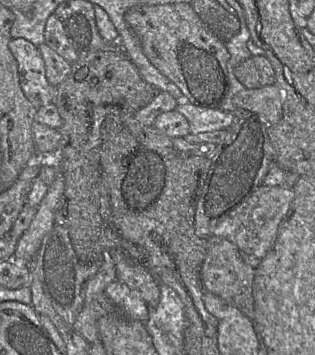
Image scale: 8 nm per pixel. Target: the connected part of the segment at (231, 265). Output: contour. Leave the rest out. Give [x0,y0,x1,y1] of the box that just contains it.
[201,236,255,320]

